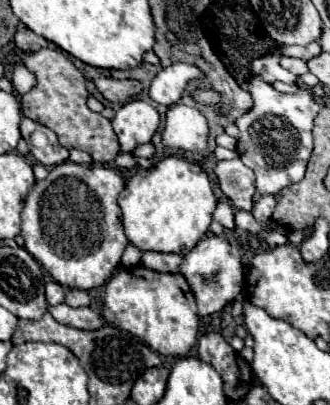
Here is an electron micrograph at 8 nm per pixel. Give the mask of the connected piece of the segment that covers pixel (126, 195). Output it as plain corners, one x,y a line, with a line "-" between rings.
169,155
153,169
139,169
119,193
121,221
131,245
139,251
185,253
191,251
209,231
217,199
209,175
193,161

